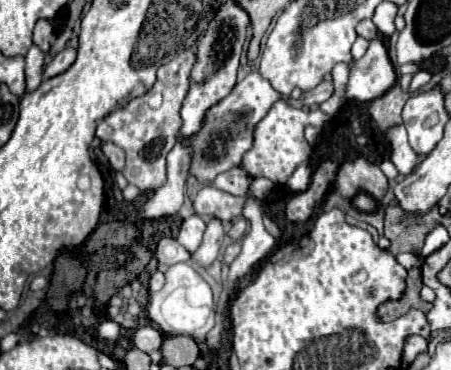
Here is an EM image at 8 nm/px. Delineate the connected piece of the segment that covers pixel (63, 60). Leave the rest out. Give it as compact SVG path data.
M63 48L63 50L51 60L51 64L43 70L43 78L51 78L51 76L57 76L57 74L65 72L65 70L73 64L75 54L77 54L75 48Z

